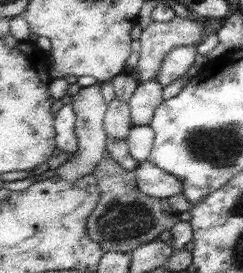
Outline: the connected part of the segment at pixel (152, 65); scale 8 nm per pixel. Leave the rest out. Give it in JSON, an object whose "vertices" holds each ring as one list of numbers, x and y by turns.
{"vertices":[[176,16,170,21,152,20,140,34,137,71,141,83,157,78,165,57,179,47,197,46,205,39,202,18]]}

